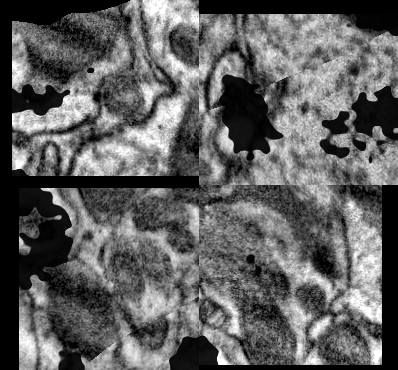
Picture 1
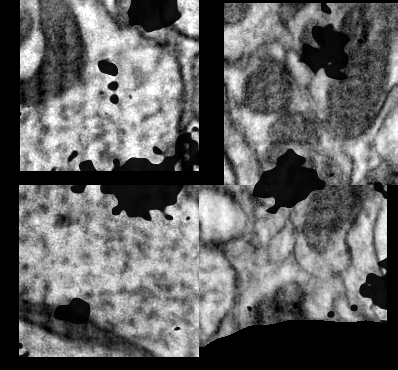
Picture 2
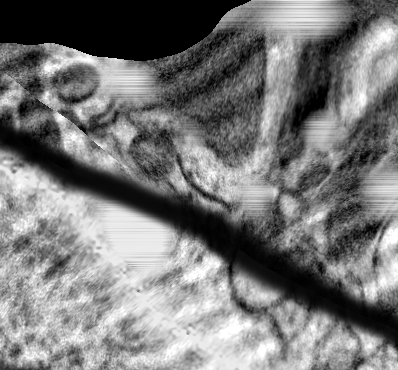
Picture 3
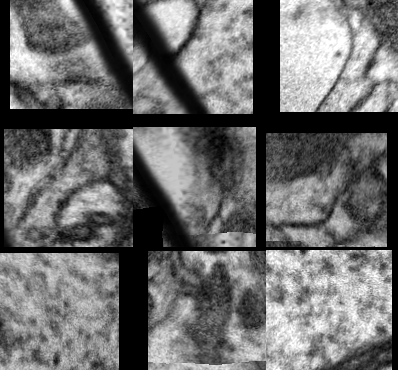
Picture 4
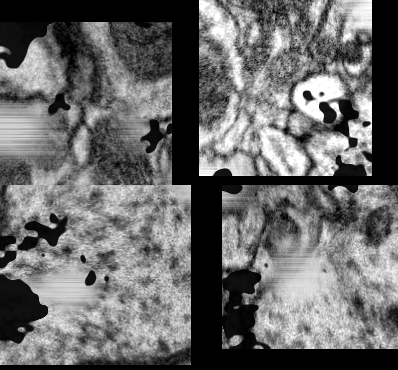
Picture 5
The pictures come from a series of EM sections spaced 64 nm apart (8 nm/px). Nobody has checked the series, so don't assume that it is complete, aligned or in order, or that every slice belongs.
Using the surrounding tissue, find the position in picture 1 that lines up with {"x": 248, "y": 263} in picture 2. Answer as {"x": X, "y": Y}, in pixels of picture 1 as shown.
{"x": 203, "y": 184}

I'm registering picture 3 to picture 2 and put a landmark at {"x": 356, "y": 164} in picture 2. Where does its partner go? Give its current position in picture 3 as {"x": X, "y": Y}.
{"x": 365, "y": 285}

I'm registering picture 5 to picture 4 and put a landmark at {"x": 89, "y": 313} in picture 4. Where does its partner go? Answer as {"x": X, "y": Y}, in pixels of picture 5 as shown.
{"x": 132, "y": 199}

